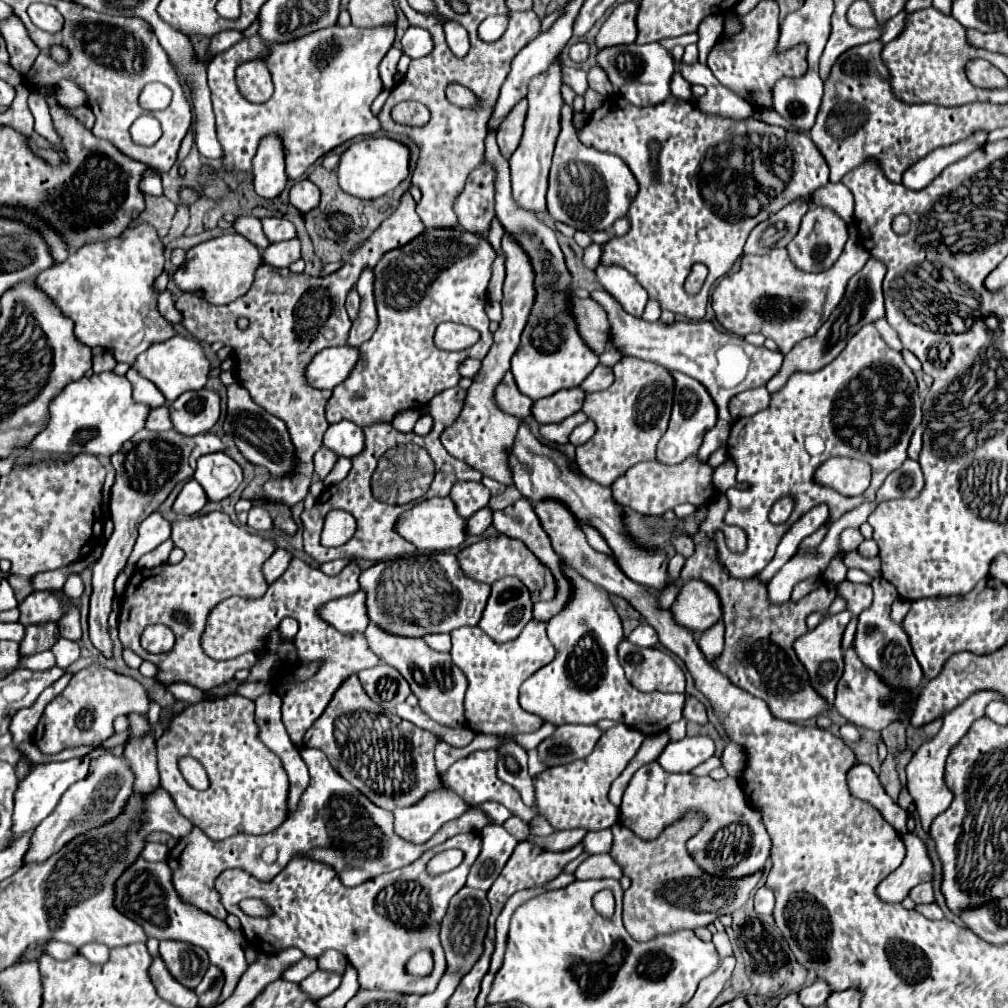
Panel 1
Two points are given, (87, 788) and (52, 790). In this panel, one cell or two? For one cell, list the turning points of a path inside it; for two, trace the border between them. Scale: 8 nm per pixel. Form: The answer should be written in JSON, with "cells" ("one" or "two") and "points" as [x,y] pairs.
{"cells":"two","points":[[33,832],[56,808],[62,795],[74,783],[88,776],[91,761]]}

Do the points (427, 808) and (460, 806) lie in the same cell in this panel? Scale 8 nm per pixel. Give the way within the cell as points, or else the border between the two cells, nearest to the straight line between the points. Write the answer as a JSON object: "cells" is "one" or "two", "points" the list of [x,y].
{"cells":"one","points":[[443,809]]}

